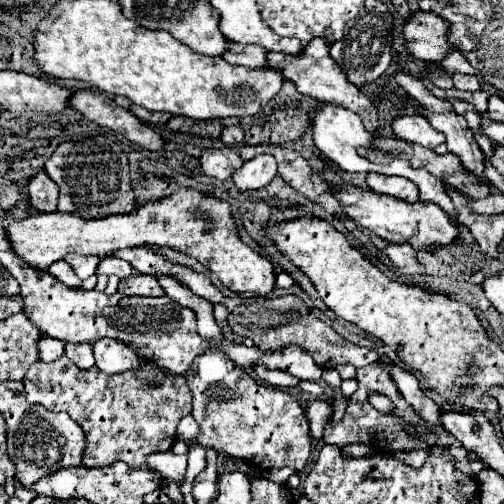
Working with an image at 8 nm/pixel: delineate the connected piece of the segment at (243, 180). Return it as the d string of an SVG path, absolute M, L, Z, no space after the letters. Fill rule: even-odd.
M270 154L254 156L252 160L244 162L232 176L238 190L258 190L272 182L276 176L276 160Z

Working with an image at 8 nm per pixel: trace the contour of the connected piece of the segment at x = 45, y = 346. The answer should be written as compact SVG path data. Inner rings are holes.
M42 336L38 350L40 350L40 360L44 360L44 362L54 362L56 358L60 358L60 356L64 354L64 342L60 342L60 340L50 340L48 336Z

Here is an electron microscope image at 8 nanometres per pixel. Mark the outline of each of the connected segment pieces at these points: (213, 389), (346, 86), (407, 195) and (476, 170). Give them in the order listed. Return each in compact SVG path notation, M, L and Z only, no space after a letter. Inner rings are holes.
M158 276L158 280L166 290L166 296L196 314L198 334L210 344L206 354L198 356L198 360L194 360L192 368L186 372L188 386L194 394L192 416L200 426L198 444L214 446L218 452L248 460L260 470L266 470L268 466L290 466L296 472L302 472L312 448L308 420L302 404L274 386L258 384L244 368L238 370L238 366L222 350L224 336L214 320L212 304L208 300L196 296L184 284L178 284L178 280L170 276Z
M312 38L308 44L304 44L300 54L274 54L274 52L268 52L266 62L268 62L270 68L282 70L284 78L292 80L296 84L298 92L302 92L306 96L312 96L318 102L338 104L338 106L344 106L344 108L356 112L362 118L362 122L366 124L366 128L370 132L376 132L376 128L378 128L378 112L376 112L374 104L370 102L370 98L366 98L358 90L358 86L350 84L346 80L346 76L342 76L340 68L336 66L336 62L328 54L328 44L322 38Z
M370 172L366 178L370 190L378 192L378 194L388 194L406 202L416 202L418 200L418 190L414 188L414 184L406 178L398 178L398 176L382 176L382 174L374 174Z
M398 72L398 74L394 74L394 78L396 78L396 82L406 90L406 94L412 96L412 98L422 106L422 116L426 116L426 118L430 120L430 124L432 124L436 130L440 130L440 132L446 134L448 152L452 152L452 154L456 154L456 156L460 158L460 162L462 162L462 166L464 166L466 172L470 172L470 174L482 178L482 176L484 176L484 170L486 170L486 168L484 168L484 152L482 152L480 146L476 144L474 134L470 132L470 128L468 128L464 116L454 114L454 110L450 108L450 104L448 104L446 100L440 100L440 98L432 96L432 94L424 88L424 84L422 84L418 78L414 78L414 76L406 74L406 72Z

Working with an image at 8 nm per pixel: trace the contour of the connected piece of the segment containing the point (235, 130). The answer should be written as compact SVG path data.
M230 126L230 128L224 128L222 130L222 136L220 140L224 144L240 144L244 140L244 130L240 126Z

